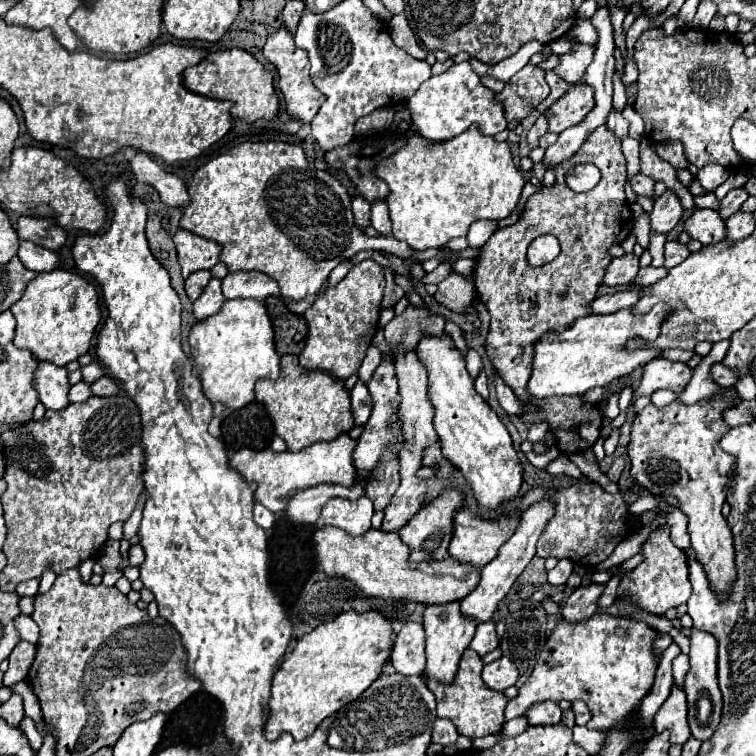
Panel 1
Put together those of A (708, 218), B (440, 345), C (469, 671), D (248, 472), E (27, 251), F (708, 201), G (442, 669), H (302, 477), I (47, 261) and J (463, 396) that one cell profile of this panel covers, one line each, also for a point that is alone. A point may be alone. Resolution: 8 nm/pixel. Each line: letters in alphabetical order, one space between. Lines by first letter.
A
B J
C
D H
E I
F
G

